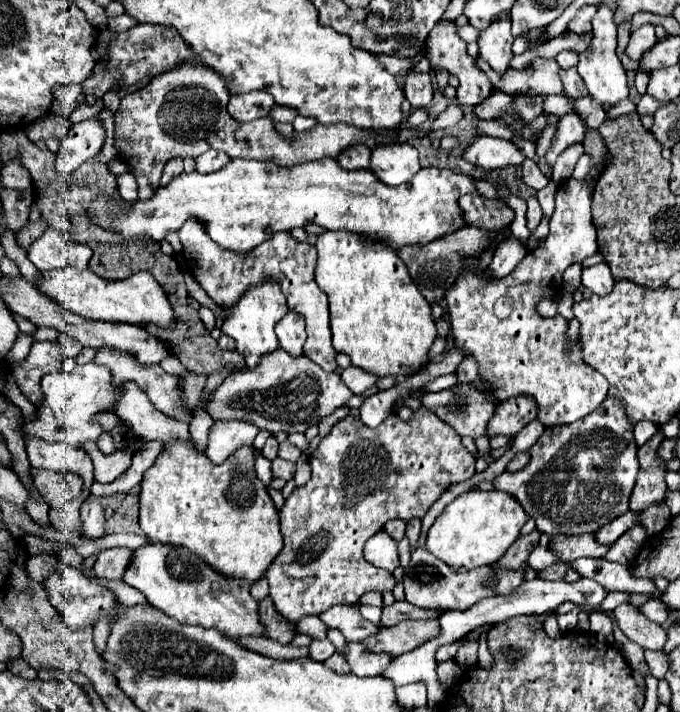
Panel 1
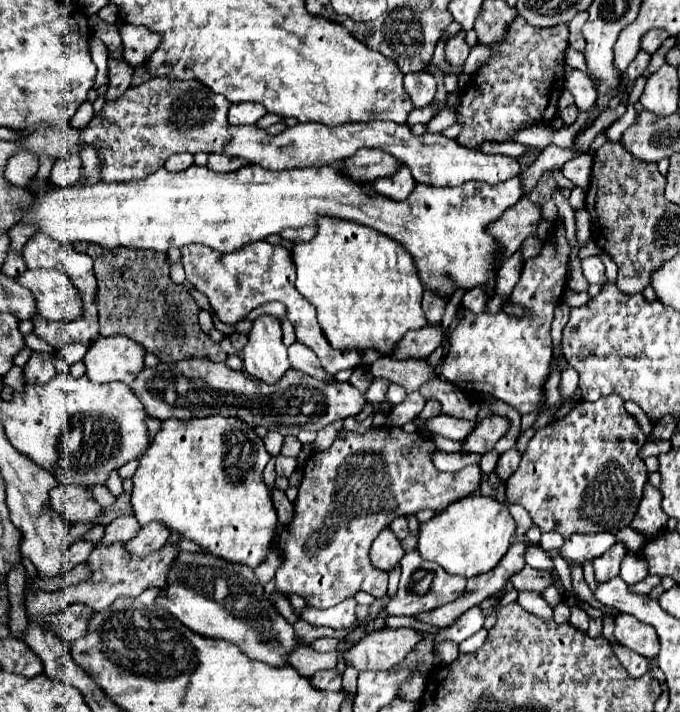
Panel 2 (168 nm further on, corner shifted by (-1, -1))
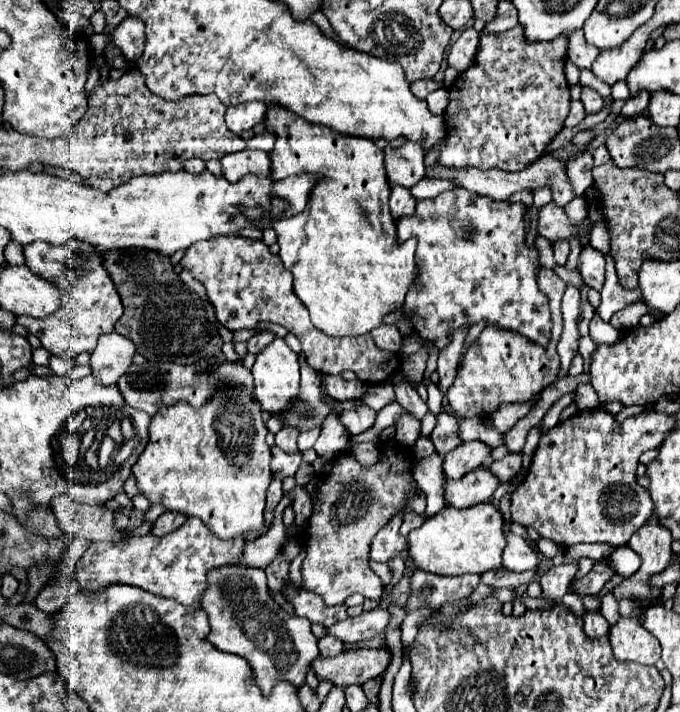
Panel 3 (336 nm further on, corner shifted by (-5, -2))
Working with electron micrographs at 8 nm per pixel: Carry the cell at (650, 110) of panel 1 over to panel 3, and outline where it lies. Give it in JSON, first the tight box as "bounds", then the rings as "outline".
{"bounds":[569,152,593,196],"outline":[[[581,152],[575,156],[575,160],[569,164],[569,180],[573,186],[575,196],[583,196],[583,192],[593,184],[591,178],[593,170],[593,154],[591,152]]]}

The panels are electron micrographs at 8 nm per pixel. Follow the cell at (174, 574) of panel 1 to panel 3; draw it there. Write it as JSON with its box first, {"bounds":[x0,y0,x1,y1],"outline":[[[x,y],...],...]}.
{"bounds":[199,566,319,694],"outline":[[[219,566],[209,570],[207,588],[199,598],[199,608],[209,616],[211,632],[207,640],[219,650],[243,656],[251,664],[263,694],[269,694],[279,680],[289,680],[295,682],[295,686],[301,686],[309,664],[319,656],[311,622],[307,622],[307,618],[289,616],[273,600],[261,568]]]}

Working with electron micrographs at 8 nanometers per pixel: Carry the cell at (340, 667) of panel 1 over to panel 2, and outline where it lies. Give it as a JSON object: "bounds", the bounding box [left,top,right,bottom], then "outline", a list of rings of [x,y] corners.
{"bounds":[309,671,341,691],"outline":[[[319,671],[309,681],[319,691],[341,691],[341,675],[337,671]]]}

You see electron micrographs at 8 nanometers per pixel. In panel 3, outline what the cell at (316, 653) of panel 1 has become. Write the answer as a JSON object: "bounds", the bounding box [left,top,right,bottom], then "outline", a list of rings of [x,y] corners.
{"bounds":[319,636,343,656],"outline":[[[325,636],[319,640],[319,652],[321,656],[337,656],[343,652],[343,642],[335,636]]]}

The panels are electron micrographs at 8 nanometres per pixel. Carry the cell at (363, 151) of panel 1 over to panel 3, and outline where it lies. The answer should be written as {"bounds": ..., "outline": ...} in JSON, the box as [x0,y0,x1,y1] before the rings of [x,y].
{"bounds":[385,142,425,188],"outline":[[[405,142],[401,148],[385,146],[385,172],[391,186],[413,188],[425,176],[425,152],[419,142]]]}

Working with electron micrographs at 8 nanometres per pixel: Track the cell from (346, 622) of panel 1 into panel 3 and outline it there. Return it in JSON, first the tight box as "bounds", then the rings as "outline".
{"bounds":[285,584,347,626],"outline":[[[291,584],[287,588],[285,598],[293,604],[295,614],[307,618],[309,622],[317,622],[317,624],[323,624],[323,626],[333,626],[335,622],[341,622],[343,618],[347,618],[347,606],[345,604],[327,608],[325,602],[317,594],[307,592],[307,590],[295,592],[295,588]]]}

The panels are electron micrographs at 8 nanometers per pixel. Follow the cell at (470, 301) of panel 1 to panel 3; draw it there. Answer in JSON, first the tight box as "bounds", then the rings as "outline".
{"bounds":[447,268,565,418],"outline":[[[547,268],[539,270],[537,282],[539,282],[539,290],[547,294],[549,308],[553,314],[551,342],[541,348],[535,346],[535,342],[527,342],[527,338],[519,338],[519,334],[511,334],[511,330],[495,330],[495,326],[487,326],[463,354],[457,378],[447,390],[447,402],[451,406],[449,410],[457,412],[457,416],[483,418],[491,414],[501,402],[527,402],[535,398],[545,386],[557,380],[557,372],[559,372],[557,342],[563,330],[563,316],[559,304],[561,304],[561,286],[565,292],[565,282],[561,282],[561,278]]]}

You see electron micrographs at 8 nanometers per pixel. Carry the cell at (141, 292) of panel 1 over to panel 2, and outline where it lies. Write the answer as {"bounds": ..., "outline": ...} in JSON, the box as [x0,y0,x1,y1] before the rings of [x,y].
{"bounds":[15,269,81,321],"outline":[[[27,269],[15,281],[33,293],[37,313],[45,319],[63,321],[75,319],[81,313],[79,291],[59,269]]]}

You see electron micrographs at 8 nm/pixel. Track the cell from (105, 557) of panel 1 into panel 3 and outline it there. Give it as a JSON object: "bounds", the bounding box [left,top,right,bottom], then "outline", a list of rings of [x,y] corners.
{"bounds":[151,512,187,536],"outline":[[[165,512],[157,518],[157,522],[151,528],[151,536],[167,536],[173,530],[177,530],[183,522],[187,520],[187,516],[183,514],[175,514],[175,512]]]}

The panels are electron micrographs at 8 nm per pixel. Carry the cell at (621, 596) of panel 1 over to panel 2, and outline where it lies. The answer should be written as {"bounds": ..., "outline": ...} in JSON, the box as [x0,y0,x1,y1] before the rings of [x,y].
{"bounds":[629,575,661,595],"outline":[[[647,575],[643,581],[631,585],[629,589],[631,589],[633,593],[639,593],[639,595],[649,595],[649,591],[651,591],[655,585],[659,585],[659,583],[661,583],[661,577],[659,577],[659,575]]]}

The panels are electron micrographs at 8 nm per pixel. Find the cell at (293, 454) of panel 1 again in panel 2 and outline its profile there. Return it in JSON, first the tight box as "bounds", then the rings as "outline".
{"bounds":[281,435,303,457],"outline":[[[287,435],[285,441],[283,441],[283,447],[281,447],[281,453],[287,455],[287,457],[297,457],[299,451],[301,451],[301,447],[303,447],[303,445],[301,445],[301,441],[299,441],[297,437]]]}

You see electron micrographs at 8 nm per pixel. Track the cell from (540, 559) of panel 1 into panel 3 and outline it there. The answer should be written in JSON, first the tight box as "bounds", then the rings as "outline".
{"bounds":[503,534,539,572],"outline":[[[507,534],[507,546],[503,550],[503,566],[511,572],[535,570],[539,566],[539,554],[533,544],[515,534]]]}

